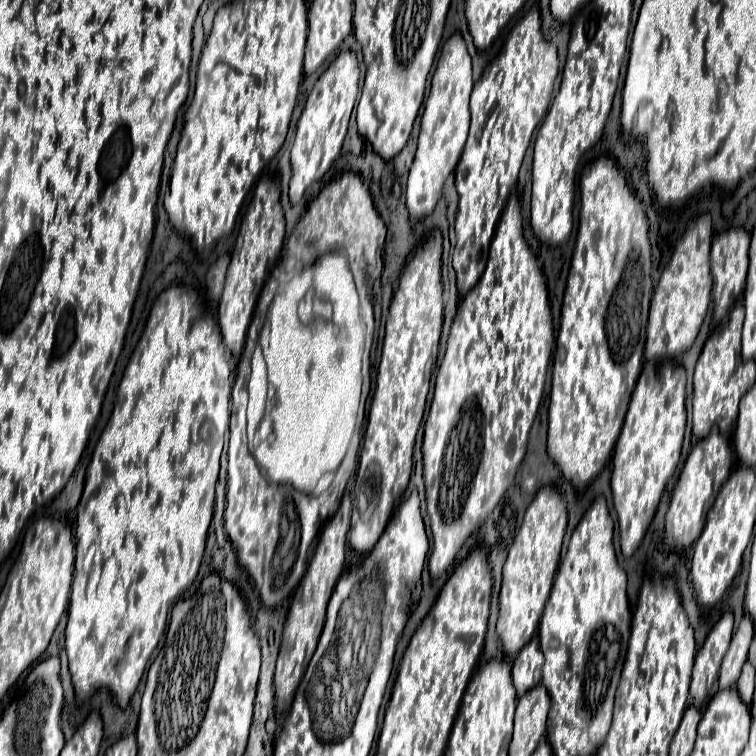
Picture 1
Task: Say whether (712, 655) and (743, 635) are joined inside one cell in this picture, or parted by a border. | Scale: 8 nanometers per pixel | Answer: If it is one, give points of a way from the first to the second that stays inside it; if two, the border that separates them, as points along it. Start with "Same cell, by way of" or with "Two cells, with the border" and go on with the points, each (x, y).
Two cells, with the border (716, 688), (716, 681), (719, 676), (720, 666), (723, 657), (726, 655), (726, 652), (730, 647), (731, 637), (734, 633)

